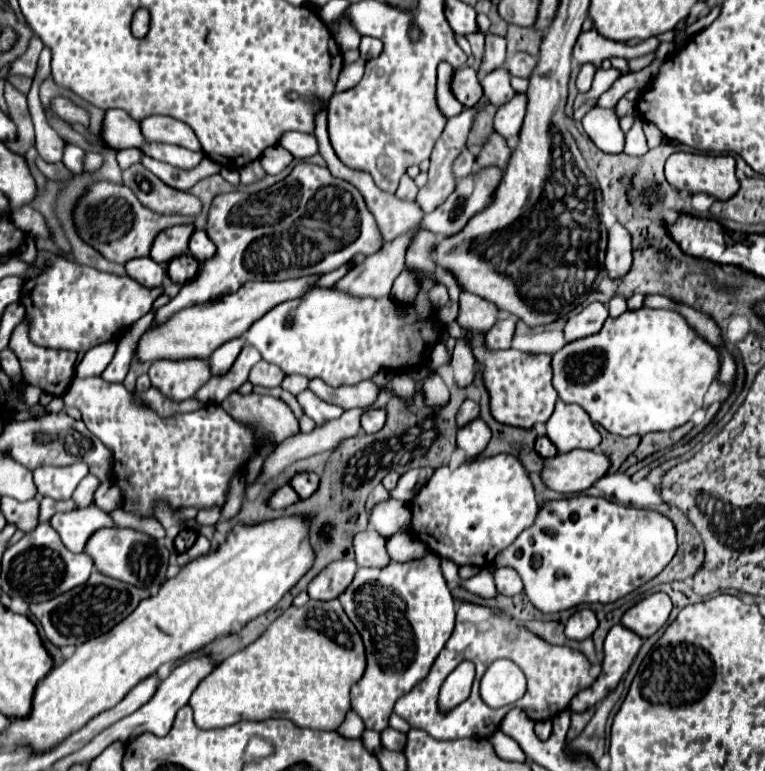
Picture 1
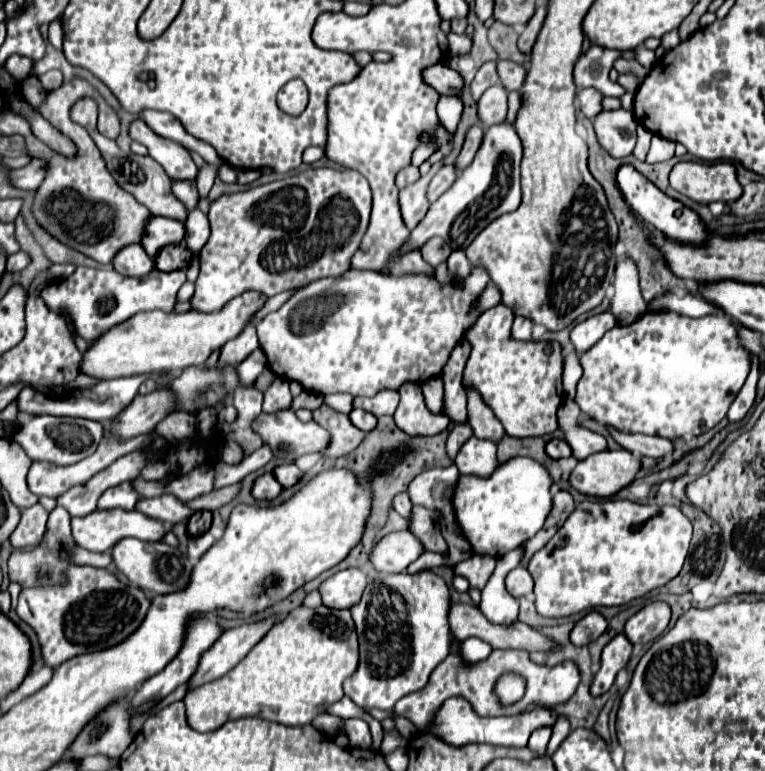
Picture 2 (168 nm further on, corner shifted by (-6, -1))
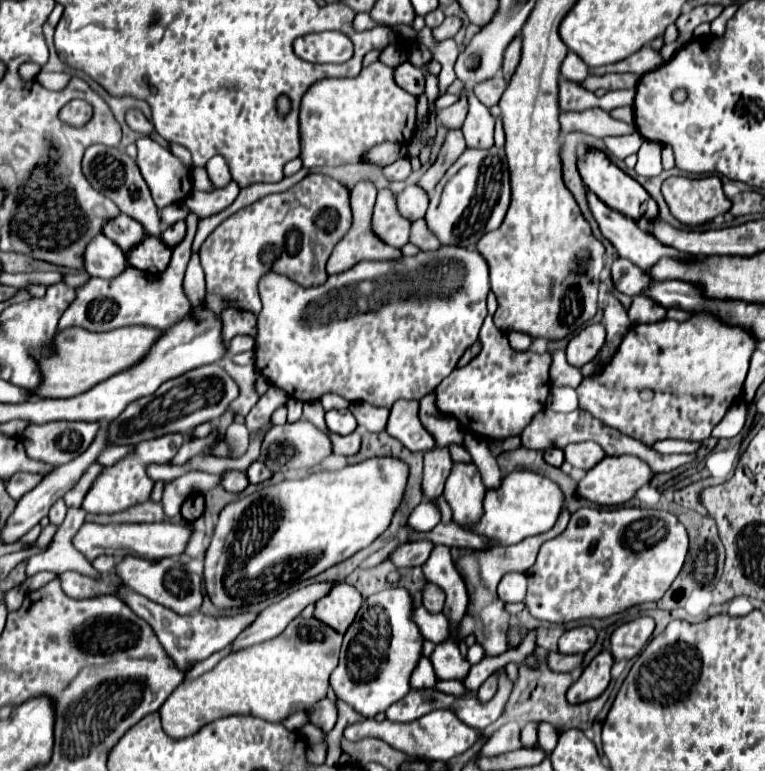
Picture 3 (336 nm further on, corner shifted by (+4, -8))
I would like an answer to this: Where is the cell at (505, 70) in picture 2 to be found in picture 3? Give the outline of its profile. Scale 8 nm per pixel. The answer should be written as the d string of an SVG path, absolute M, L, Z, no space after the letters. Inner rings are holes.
M496 75L496 77L492 77L492 79L484 81L484 83L478 83L474 87L474 93L486 107L492 107L492 105L496 105L500 101L500 95L504 93L504 89L506 89L504 77Z

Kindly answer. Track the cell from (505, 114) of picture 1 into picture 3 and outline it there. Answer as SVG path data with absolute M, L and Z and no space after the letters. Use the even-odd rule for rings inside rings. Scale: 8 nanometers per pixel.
M466 149L456 163L446 171L446 175L454 175L438 193L438 201L434 203L434 195L430 199L430 207L426 213L426 223L430 231L440 239L442 245L460 245L460 247L476 247L478 239L484 237L488 219L490 231L498 229L508 205L510 205L510 177L504 149Z

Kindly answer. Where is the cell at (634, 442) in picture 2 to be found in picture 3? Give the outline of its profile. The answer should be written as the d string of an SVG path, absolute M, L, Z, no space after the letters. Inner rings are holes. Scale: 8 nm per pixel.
M540 411L540 415L534 415L532 423L528 423L528 427L520 433L520 441L522 441L522 447L528 447L528 449L550 449L550 447L560 447L564 449L568 443L580 443L580 441L594 441L598 443L606 455L636 455L640 459L644 459L652 471L656 473L668 473L668 471L674 471L686 463L692 463L696 459L696 455L660 455L656 451L652 451L648 445L628 437L628 435L620 435L620 431L612 429L612 427L604 427L604 423L600 423L598 419L592 419L592 415L588 415L586 411L572 411L572 413L554 413L554 411Z

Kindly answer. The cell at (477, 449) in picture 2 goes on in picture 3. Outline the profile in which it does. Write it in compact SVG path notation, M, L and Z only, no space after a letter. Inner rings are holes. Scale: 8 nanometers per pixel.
M454 463L454 469L444 487L444 499L452 509L452 521L470 527L482 517L484 483L474 463Z

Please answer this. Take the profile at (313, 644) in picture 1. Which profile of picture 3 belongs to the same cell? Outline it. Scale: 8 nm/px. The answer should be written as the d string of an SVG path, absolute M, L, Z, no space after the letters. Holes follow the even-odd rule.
M296 617L278 637L246 647L244 651L232 651L212 671L196 679L184 679L158 711L162 717L162 729L168 737L182 739L182 737L194 735L206 723L220 717L230 717L230 715L254 715L272 723L280 723L292 713L292 705L298 703L302 707L310 707L312 703L326 697L330 673L338 665L340 645L342 645L342 635L330 629L328 625L320 623L314 617L312 619Z

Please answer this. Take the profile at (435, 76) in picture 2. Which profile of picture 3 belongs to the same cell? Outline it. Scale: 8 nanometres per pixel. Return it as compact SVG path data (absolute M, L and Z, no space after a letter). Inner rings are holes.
M408 61L394 69L394 79L396 79L396 85L400 85L404 91L408 91L416 97L420 93L424 93L424 73L422 73L422 69L410 65Z

